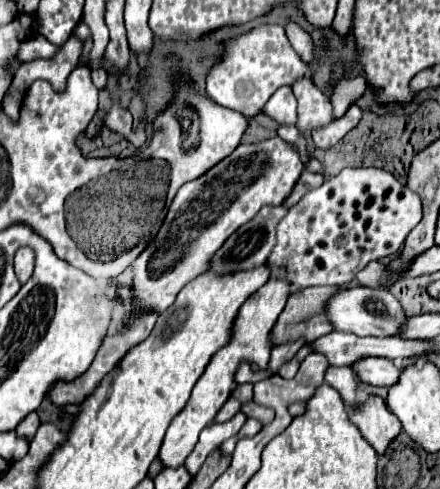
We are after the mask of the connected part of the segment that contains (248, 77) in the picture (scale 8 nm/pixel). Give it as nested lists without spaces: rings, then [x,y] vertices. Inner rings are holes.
[[[264,24],[232,42],[228,42],[224,58],[218,66],[212,68],[212,72],[206,78],[206,94],[210,96],[212,102],[218,106],[236,110],[244,114],[246,118],[254,118],[262,112],[270,96],[280,88],[280,86],[292,86],[294,80],[298,78],[312,78],[320,64],[324,48],[314,48],[314,62],[304,64],[296,52],[292,52],[292,46],[286,38],[286,32],[282,26],[272,26]]]

